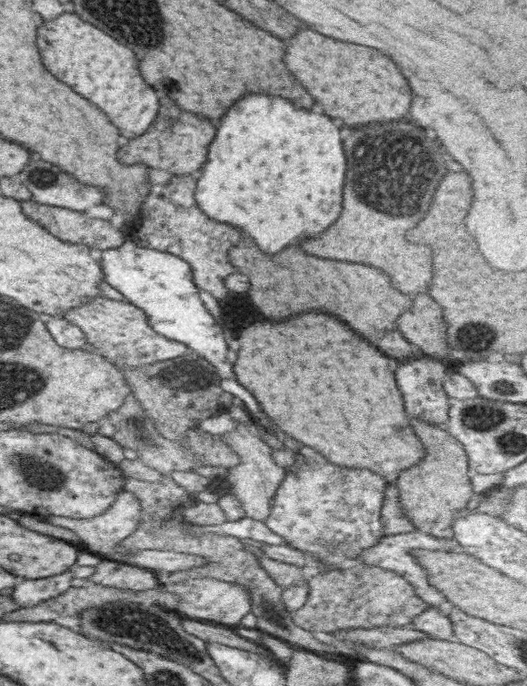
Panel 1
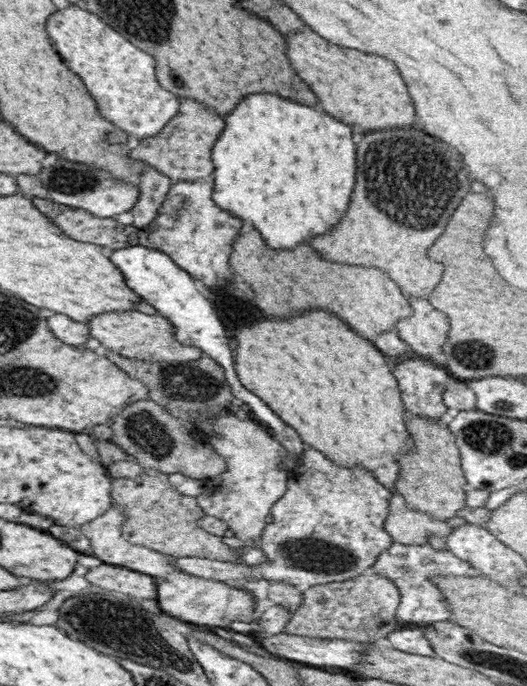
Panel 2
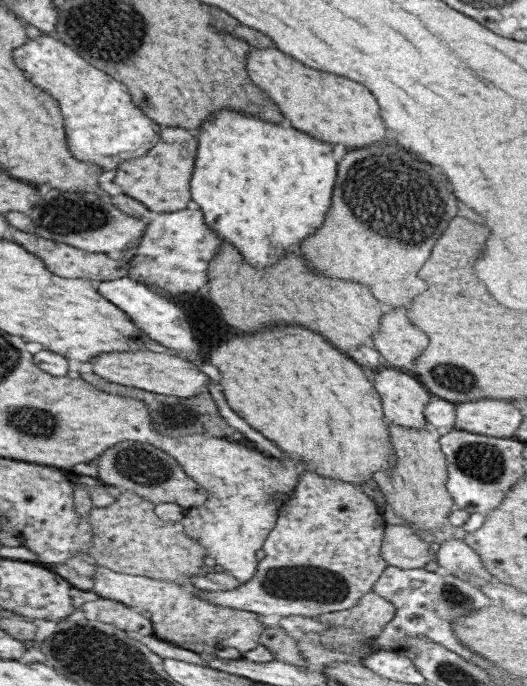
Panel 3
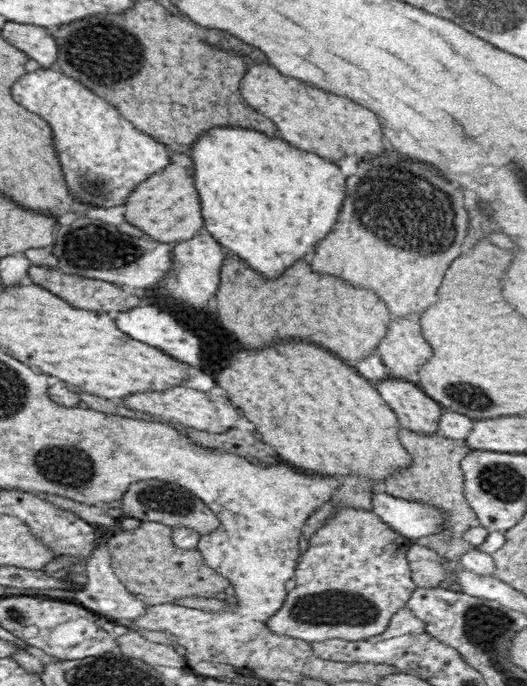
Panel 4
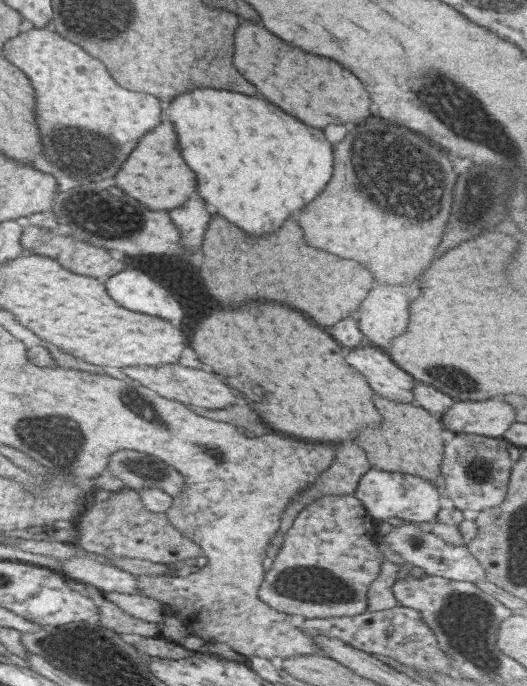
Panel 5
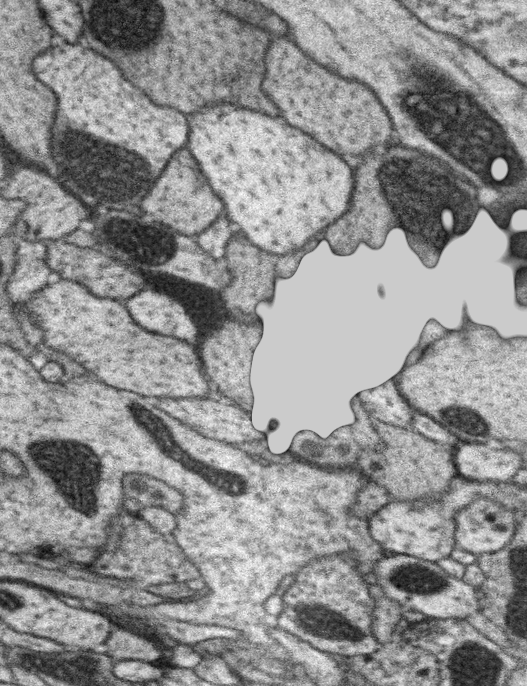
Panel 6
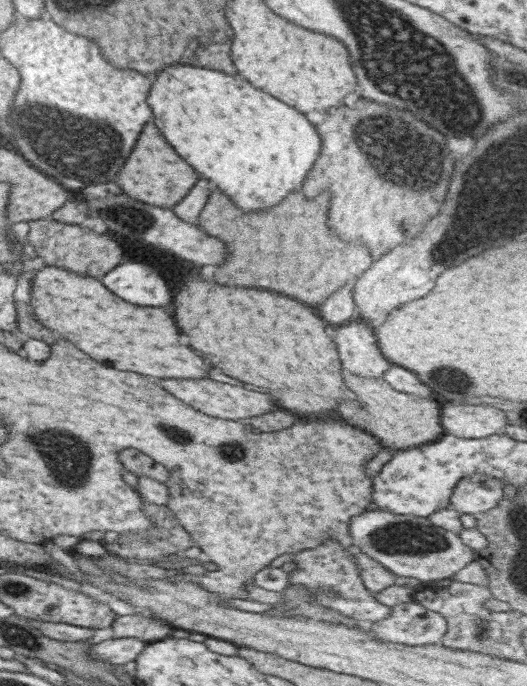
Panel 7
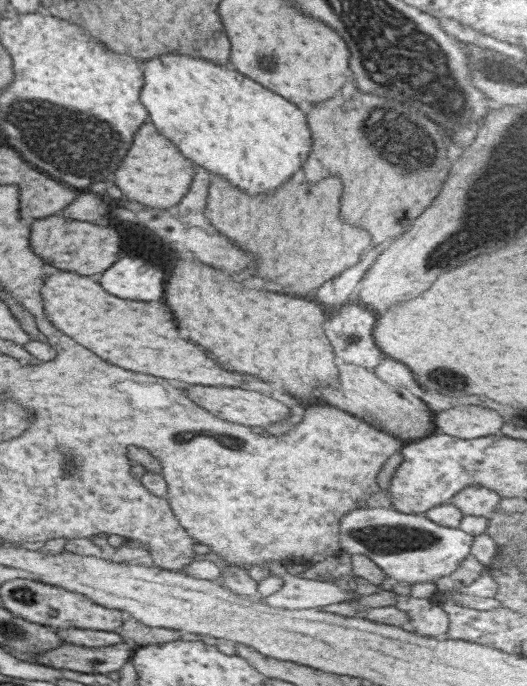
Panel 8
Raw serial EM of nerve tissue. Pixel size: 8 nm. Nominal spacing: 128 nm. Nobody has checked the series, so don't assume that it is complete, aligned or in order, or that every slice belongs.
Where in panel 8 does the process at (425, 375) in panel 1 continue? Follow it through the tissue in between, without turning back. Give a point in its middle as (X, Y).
(349, 329)

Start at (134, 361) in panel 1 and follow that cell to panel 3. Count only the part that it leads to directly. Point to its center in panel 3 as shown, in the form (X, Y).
(167, 375)

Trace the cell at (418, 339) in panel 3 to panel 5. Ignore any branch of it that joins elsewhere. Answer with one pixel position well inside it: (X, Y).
(384, 314)

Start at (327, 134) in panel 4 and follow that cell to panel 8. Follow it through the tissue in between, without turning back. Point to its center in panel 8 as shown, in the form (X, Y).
(271, 43)

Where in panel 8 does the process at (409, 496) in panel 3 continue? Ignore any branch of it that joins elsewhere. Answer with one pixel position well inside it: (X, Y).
(360, 393)

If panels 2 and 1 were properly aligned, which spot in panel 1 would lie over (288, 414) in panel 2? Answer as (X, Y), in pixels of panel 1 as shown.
(287, 404)

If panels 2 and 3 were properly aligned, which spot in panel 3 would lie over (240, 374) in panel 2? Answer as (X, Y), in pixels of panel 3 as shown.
(226, 404)

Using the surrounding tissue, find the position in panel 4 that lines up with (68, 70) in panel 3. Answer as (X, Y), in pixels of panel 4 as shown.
(73, 105)

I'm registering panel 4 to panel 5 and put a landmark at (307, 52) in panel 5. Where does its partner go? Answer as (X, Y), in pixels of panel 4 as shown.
(311, 77)

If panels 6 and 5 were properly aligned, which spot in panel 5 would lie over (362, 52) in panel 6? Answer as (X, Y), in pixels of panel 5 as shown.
(328, 17)

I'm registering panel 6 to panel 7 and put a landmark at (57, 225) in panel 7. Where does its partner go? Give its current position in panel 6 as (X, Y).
(80, 245)

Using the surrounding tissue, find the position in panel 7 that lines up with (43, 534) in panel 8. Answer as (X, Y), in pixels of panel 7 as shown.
(43, 534)

